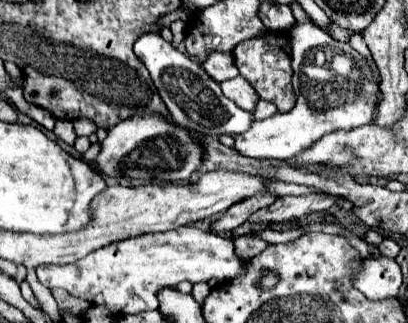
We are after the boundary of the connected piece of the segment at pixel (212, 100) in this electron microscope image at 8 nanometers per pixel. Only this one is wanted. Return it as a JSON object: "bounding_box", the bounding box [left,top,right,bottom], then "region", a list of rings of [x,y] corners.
{"bounding_box":[135,33,253,137],"region":[[[159,33],[141,35],[141,39],[137,39],[137,43],[135,43],[135,55],[149,69],[151,79],[153,79],[163,103],[169,107],[169,113],[173,115],[175,123],[189,127],[199,135],[209,135],[209,137],[219,137],[225,133],[237,135],[251,127],[253,117],[249,113],[241,111],[231,99],[227,99],[221,93],[219,83],[213,81],[197,61],[191,61],[189,55],[177,51]]]}

